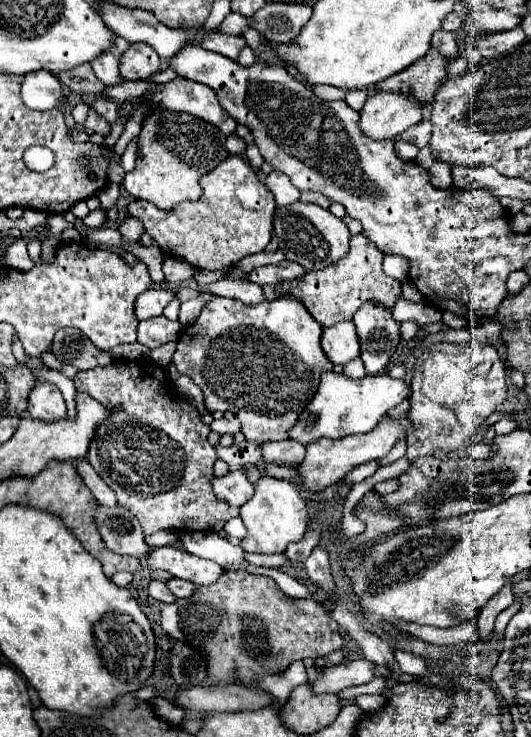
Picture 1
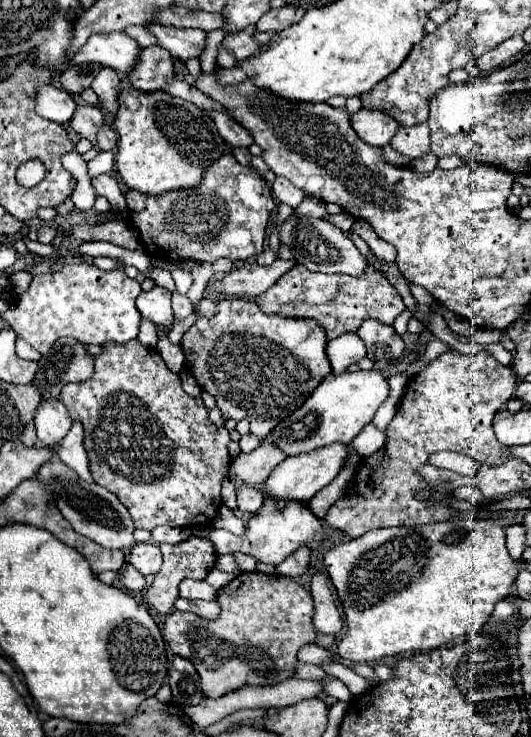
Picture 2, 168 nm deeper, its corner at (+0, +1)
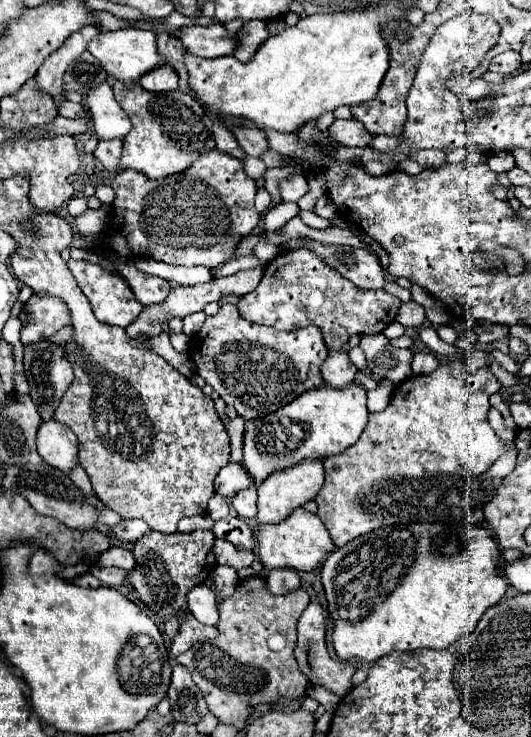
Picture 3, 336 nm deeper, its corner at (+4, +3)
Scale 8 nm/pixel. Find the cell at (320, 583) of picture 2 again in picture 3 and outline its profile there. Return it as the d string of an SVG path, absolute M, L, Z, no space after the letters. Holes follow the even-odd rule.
M309 603L309 607L303 611L303 615L299 617L297 633L299 633L299 641L295 649L295 659L299 663L299 671L307 677L311 685L321 685L333 695L343 697L351 689L351 677L355 673L355 667L349 663L339 663L331 659L327 645L325 645L325 615L319 603Z

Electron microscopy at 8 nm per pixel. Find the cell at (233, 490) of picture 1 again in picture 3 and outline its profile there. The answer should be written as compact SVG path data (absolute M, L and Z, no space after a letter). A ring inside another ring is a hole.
M255 487L239 491L231 503L241 519L253 519L257 515L257 491L255 491Z

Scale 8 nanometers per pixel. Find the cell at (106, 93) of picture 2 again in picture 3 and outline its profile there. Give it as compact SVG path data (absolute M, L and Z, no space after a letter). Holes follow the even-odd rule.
M109 83L99 85L99 89L95 89L95 93L91 93L91 97L85 101L91 111L93 131L99 139L125 139L125 135L131 131L131 121L115 101Z

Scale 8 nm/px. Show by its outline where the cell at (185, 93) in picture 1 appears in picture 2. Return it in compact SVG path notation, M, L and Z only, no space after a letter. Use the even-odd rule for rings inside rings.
M209 111L211 119L217 125L219 135L233 147L249 147L253 143L251 135L247 129L243 129L235 119L231 119L227 113L223 111Z

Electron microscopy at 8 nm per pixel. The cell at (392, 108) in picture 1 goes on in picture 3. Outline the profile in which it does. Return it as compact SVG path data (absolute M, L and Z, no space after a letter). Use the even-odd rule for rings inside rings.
M335 119L329 127L329 137L343 147L367 147L371 141L371 135L363 129L363 123L355 119Z

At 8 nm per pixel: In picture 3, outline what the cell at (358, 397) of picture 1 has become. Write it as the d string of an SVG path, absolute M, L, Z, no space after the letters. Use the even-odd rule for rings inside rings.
M355 383L347 389L331 389L323 385L319 389L299 395L295 401L277 409L271 415L245 421L243 431L243 469L259 485L273 471L283 471L299 465L305 459L325 459L343 453L357 443L367 425L367 391Z

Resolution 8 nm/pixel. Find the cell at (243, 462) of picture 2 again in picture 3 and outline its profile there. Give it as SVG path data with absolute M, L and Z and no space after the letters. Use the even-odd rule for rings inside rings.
M239 463L225 465L215 477L215 491L223 497L233 497L235 493L253 485L255 483L251 481L251 477L247 477L247 473L243 473L243 467Z

